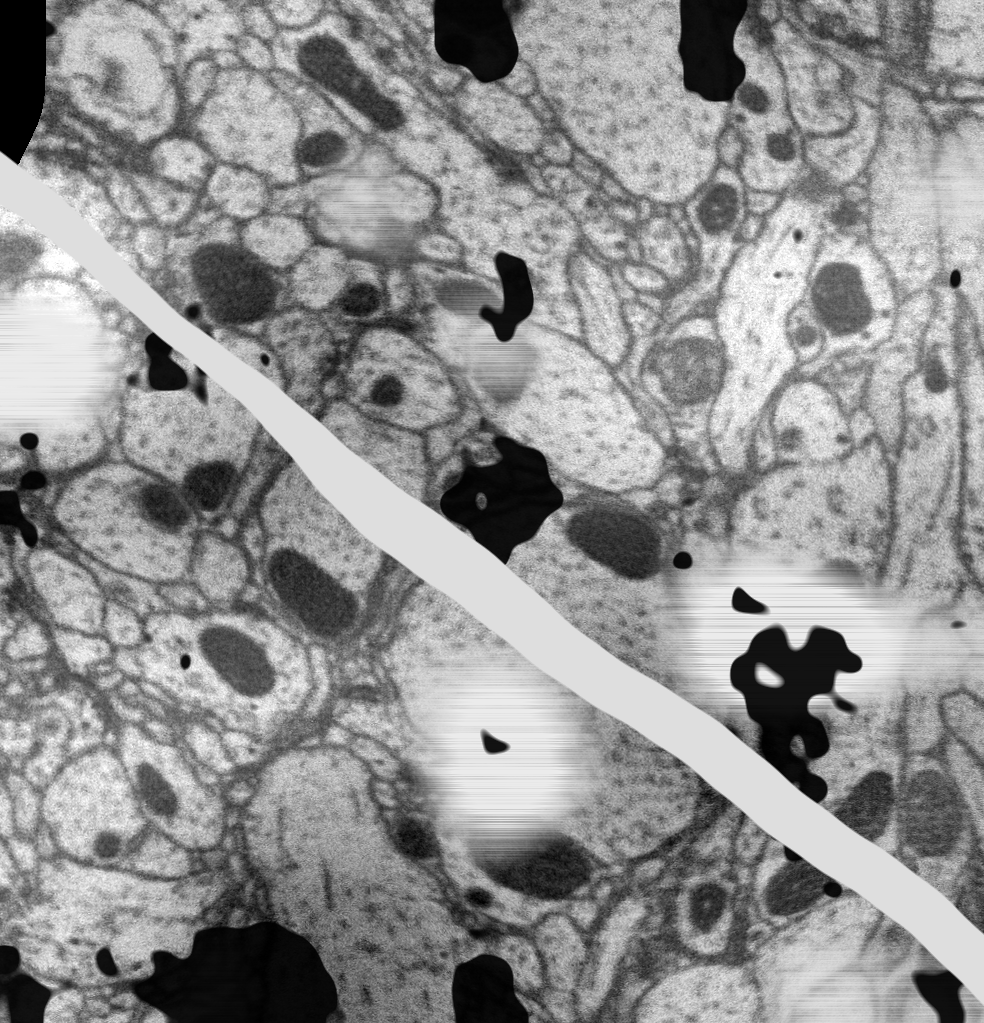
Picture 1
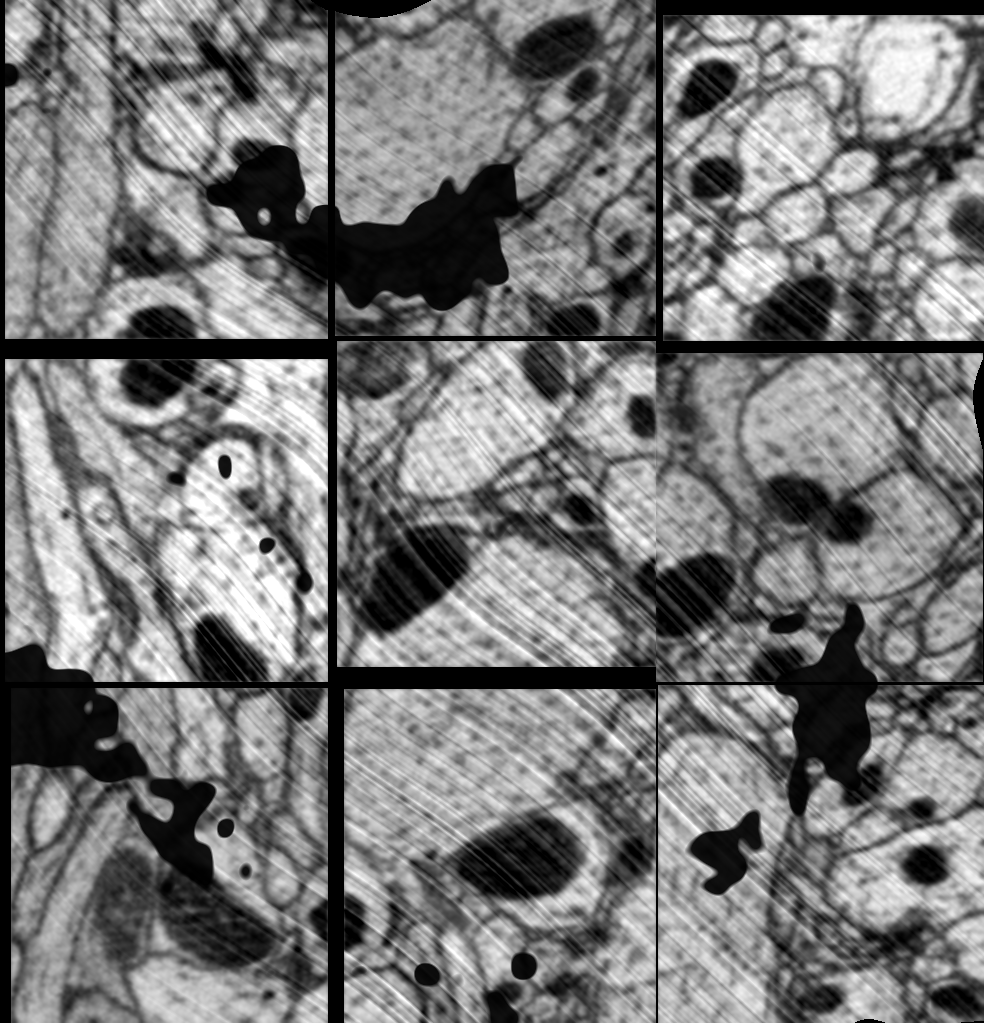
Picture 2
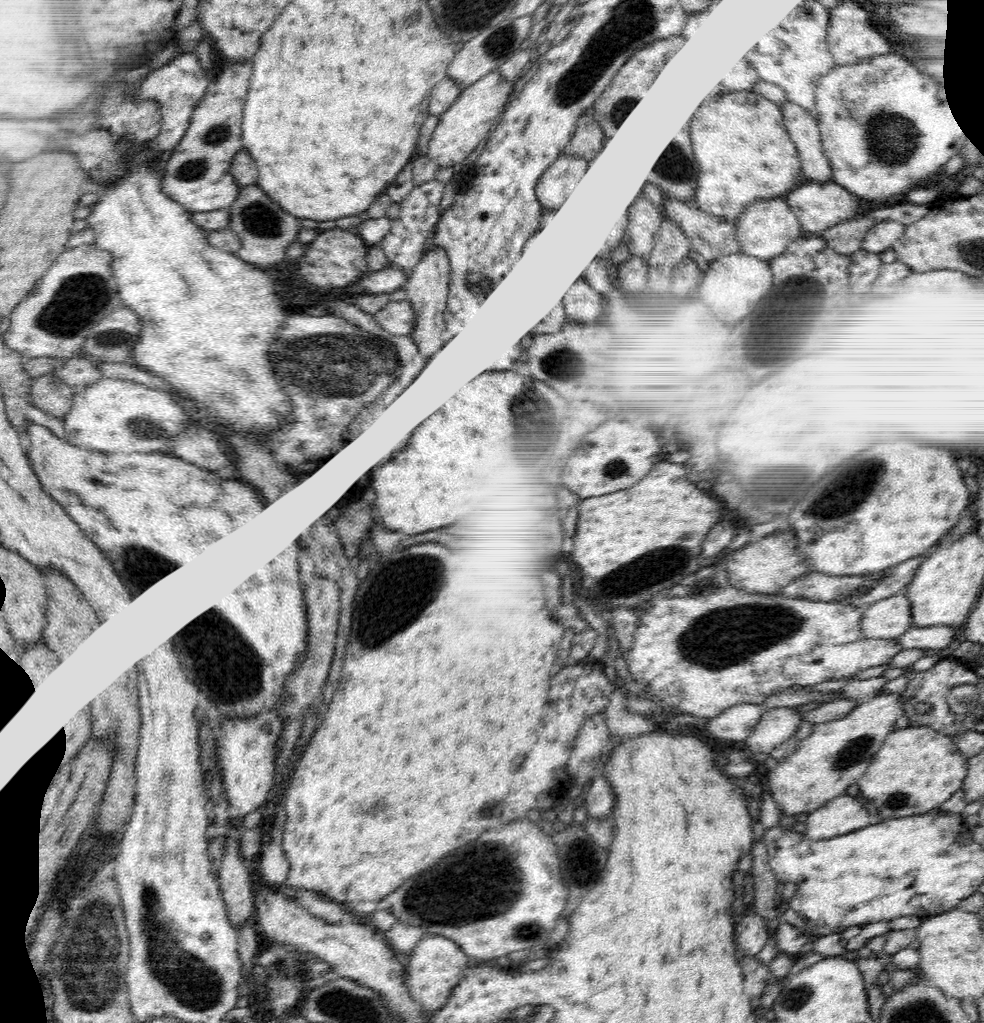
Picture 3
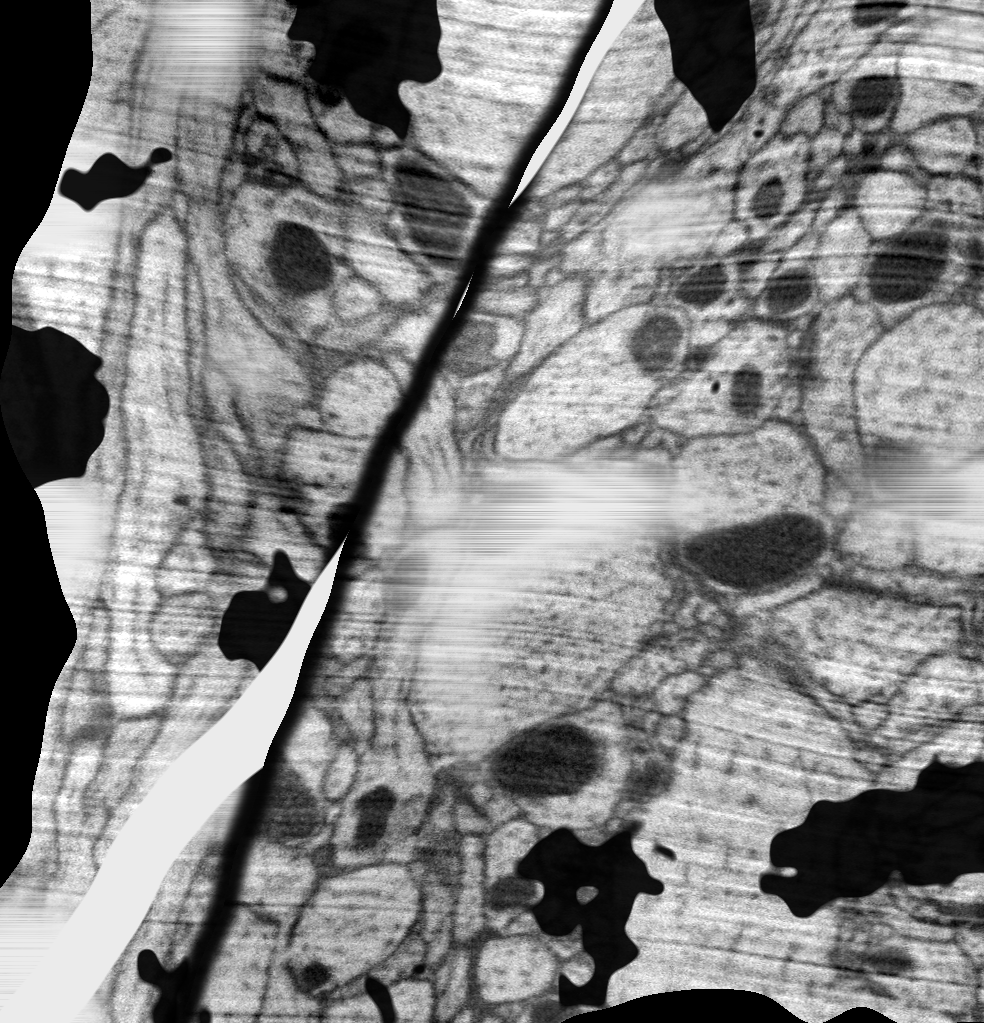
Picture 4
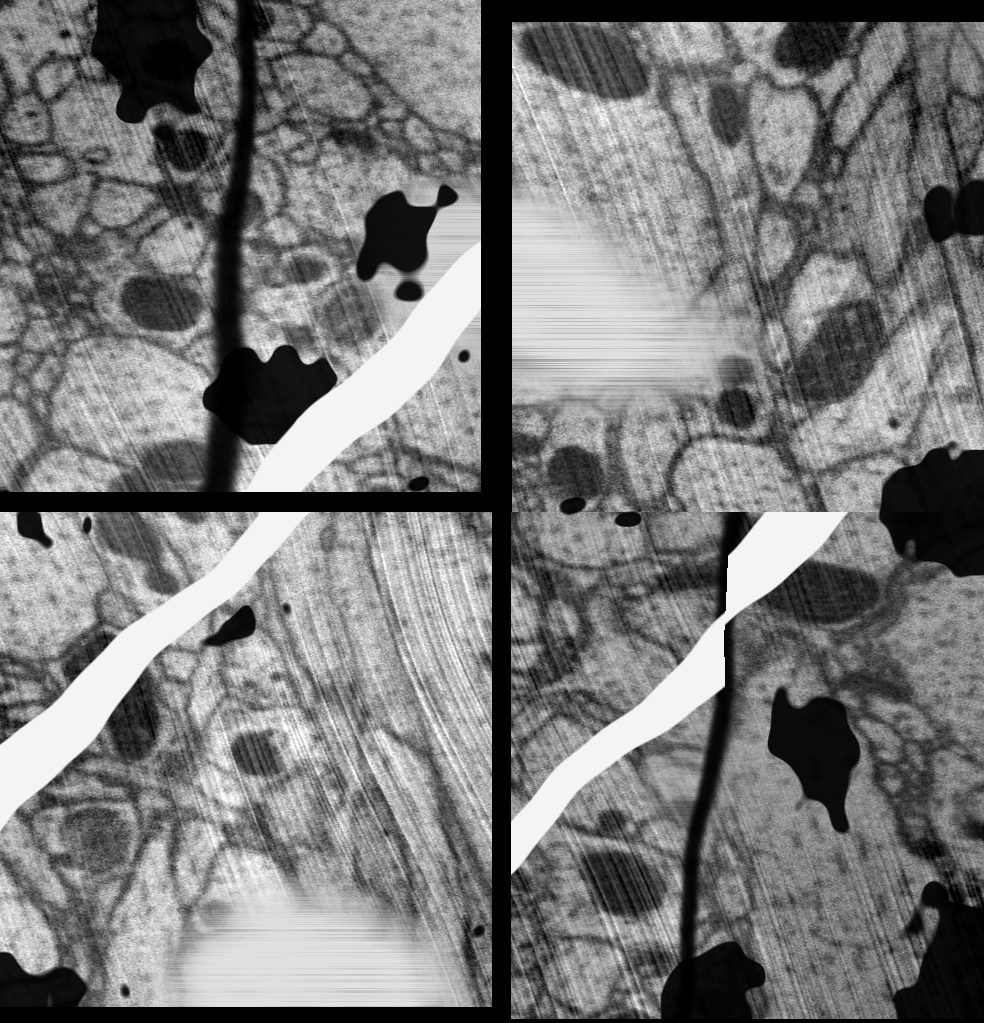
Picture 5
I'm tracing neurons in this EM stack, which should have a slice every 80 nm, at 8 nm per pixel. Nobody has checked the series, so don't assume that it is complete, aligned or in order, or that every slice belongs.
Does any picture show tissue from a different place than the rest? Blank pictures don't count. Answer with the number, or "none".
none

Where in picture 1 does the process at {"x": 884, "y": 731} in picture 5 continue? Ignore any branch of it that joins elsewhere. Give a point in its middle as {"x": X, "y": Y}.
{"x": 385, "y": 765}

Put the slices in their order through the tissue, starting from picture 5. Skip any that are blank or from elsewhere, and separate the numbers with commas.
5, 4, 2, 1, 3

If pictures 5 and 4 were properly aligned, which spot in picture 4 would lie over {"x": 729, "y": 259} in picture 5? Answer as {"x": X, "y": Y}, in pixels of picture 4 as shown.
{"x": 395, "y": 703}

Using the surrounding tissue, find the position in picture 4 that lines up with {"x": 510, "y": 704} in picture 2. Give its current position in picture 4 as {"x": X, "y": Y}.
{"x": 566, "y": 616}

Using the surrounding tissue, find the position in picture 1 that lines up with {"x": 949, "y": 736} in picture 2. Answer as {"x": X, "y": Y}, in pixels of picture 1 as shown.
{"x": 80, "y": 745}

